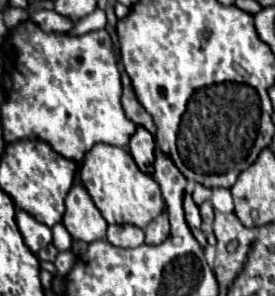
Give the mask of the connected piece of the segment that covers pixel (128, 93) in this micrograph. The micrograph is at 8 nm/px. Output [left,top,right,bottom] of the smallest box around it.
[122,73,156,133]

